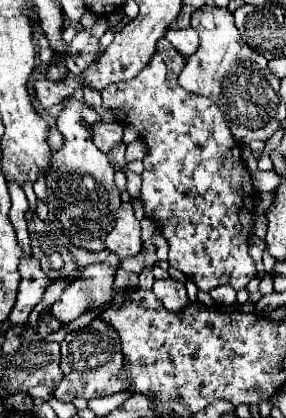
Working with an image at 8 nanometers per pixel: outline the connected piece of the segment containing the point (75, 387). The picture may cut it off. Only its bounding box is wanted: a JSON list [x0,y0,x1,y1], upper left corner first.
[55,318,129,402]

